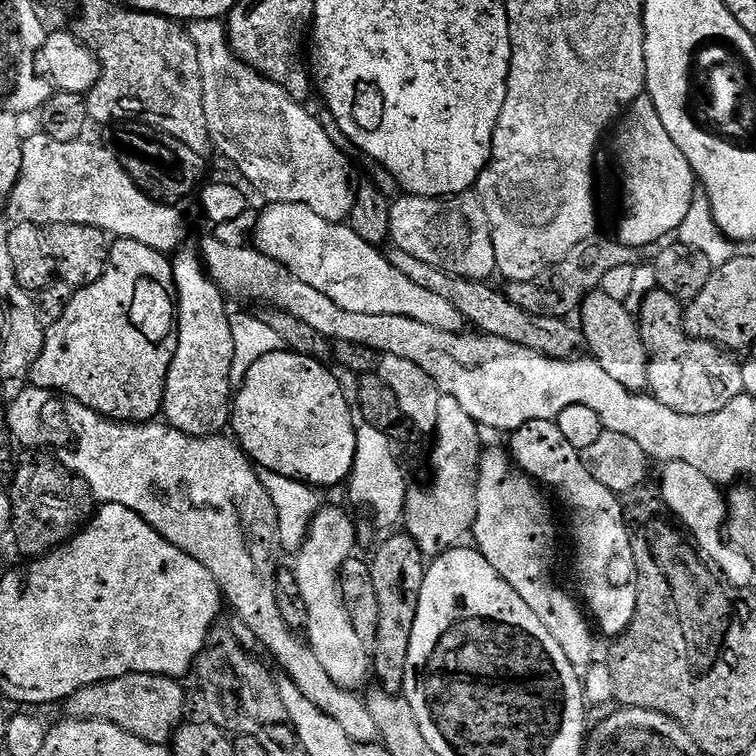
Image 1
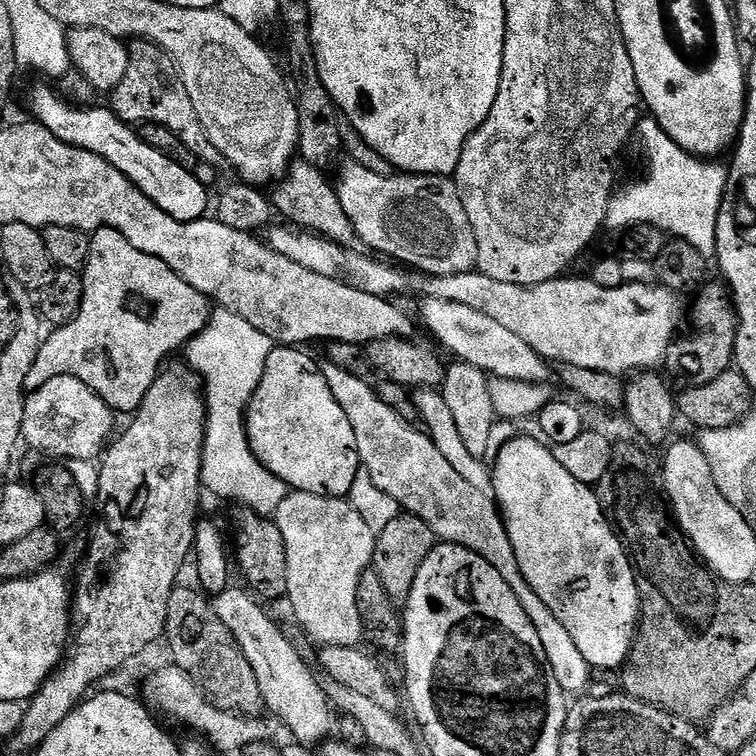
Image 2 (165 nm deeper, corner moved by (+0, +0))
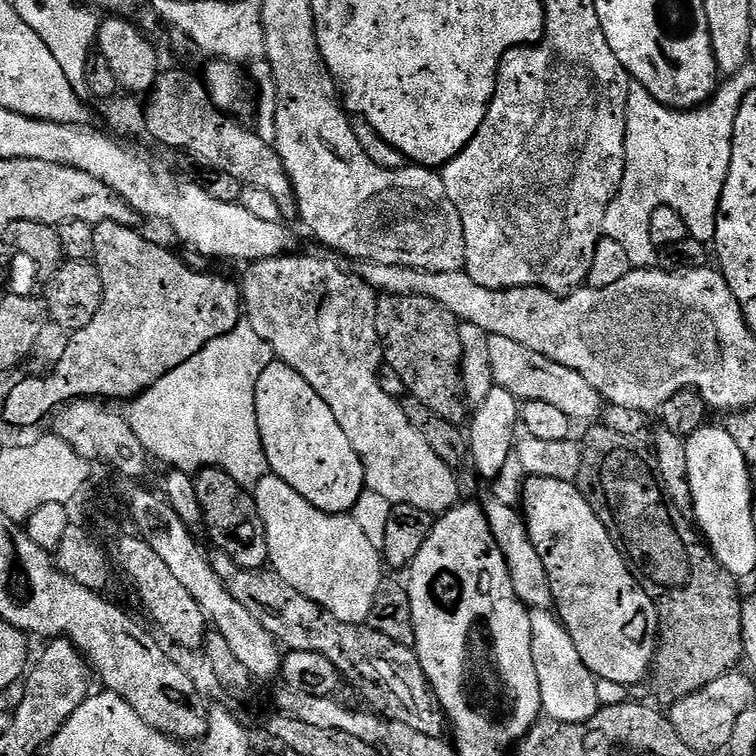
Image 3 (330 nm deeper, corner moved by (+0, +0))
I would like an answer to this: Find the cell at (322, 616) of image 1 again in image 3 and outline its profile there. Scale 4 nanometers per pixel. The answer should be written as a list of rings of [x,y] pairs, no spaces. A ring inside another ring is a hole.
[[[271,474],[255,484],[254,495],[258,514],[266,530],[271,571],[285,579],[294,590],[324,607],[334,618],[347,624],[365,623],[370,614],[370,606],[374,606],[374,594],[378,594],[382,579],[382,552],[381,549],[370,546],[358,522],[354,522],[351,514],[333,514],[310,506],[310,502],[306,502],[306,498],[298,494],[298,490],[294,490],[282,478]]]

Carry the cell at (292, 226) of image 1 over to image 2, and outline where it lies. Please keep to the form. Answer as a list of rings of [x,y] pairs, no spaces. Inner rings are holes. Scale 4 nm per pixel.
[[[424,298],[419,301],[420,316],[431,334],[444,346],[445,353],[453,352],[457,361],[478,366],[478,370],[487,372],[489,377],[497,380],[513,380],[514,382],[530,382],[544,384],[547,381],[549,361],[526,346],[522,338],[518,338],[506,326],[494,322],[487,314],[478,314],[478,310],[470,310],[470,306],[462,306],[459,302],[442,302],[442,298]]]

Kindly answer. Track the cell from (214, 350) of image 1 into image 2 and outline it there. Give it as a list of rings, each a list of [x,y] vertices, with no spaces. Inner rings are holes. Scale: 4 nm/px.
[[[169,363],[160,377],[146,390],[142,406],[131,413],[128,429],[103,453],[100,476],[96,480],[100,517],[92,528],[88,557],[80,572],[80,585],[74,588],[72,628],[74,639],[59,668],[48,677],[36,695],[27,701],[21,728],[10,740],[20,752],[31,753],[64,721],[97,687],[99,680],[124,668],[135,656],[140,656],[156,639],[165,635],[166,614],[170,594],[178,586],[176,580],[184,563],[189,563],[195,546],[195,534],[200,512],[203,448],[208,405],[202,391],[202,381],[187,363]]]

